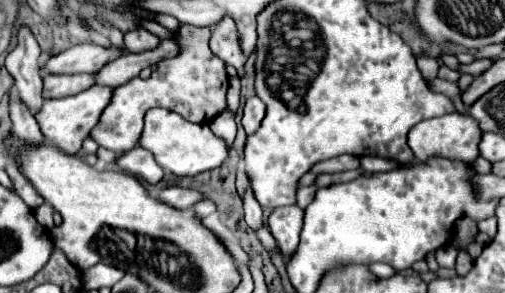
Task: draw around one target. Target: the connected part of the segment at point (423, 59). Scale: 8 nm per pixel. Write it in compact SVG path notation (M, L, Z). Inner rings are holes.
M419 56L417 58L417 66L423 74L423 78L427 82L431 82L433 78L437 78L437 70L439 70L439 62L435 58L427 58L427 56Z

